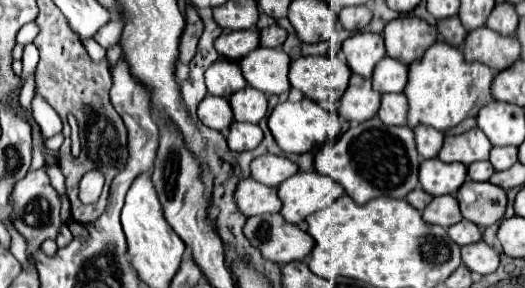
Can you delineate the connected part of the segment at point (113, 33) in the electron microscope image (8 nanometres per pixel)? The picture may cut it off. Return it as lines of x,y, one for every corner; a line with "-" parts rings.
110,19
104,27
98,29
98,33
94,35
94,41
98,41
104,49
116,45
116,41
122,35
122,21
120,19

